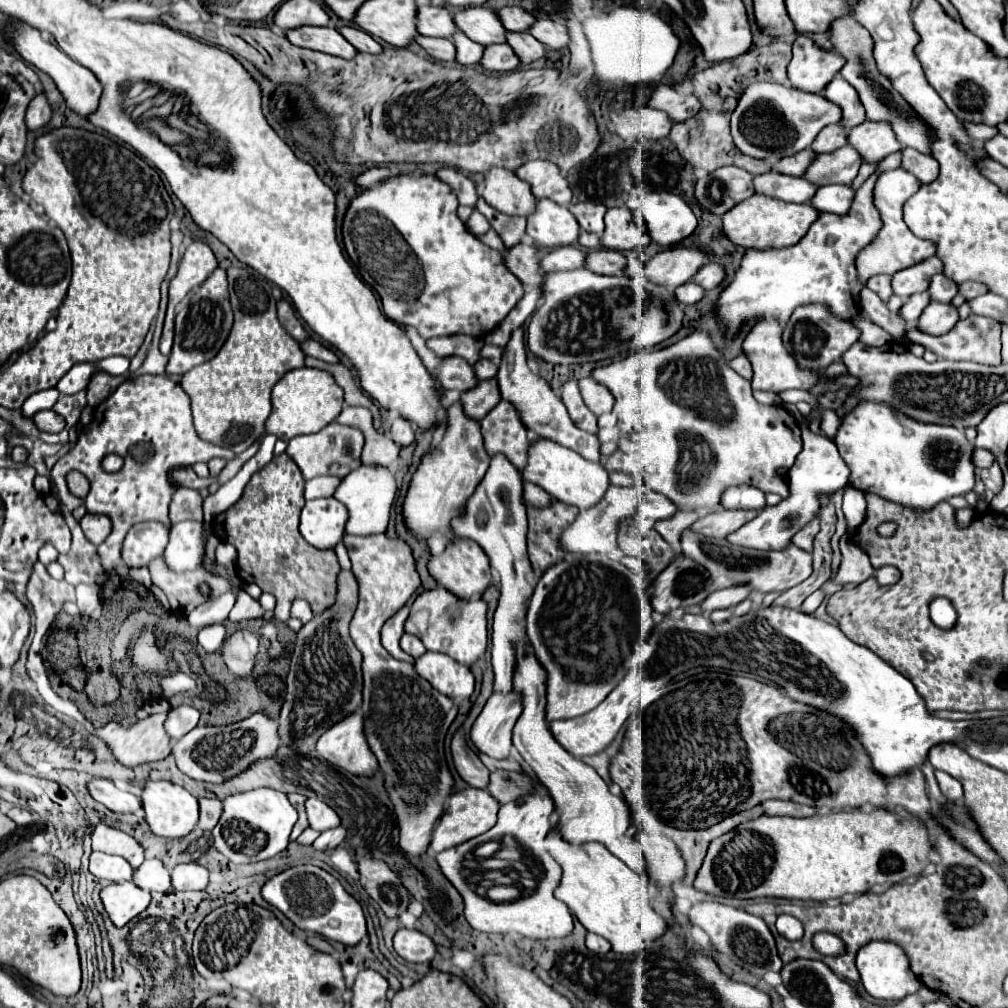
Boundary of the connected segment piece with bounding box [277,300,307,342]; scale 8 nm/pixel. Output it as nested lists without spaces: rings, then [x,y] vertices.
[[[279,300],[277,302],[277,316],[279,316],[279,322],[281,326],[297,340],[297,342],[303,342],[307,338],[307,332],[301,324],[301,320],[297,318],[293,306],[287,302],[287,300]]]

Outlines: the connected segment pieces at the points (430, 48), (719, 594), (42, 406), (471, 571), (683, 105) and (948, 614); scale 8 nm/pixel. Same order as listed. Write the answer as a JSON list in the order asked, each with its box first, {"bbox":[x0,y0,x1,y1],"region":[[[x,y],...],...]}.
[{"bbox":[415,36,455,62],"region":[[[417,36],[415,42],[429,52],[439,62],[455,62],[455,46],[447,38],[427,38],[427,36]]]},{"bbox":[701,586,751,612],"region":[[[731,586],[725,590],[715,590],[707,596],[707,600],[701,604],[703,612],[711,612],[717,608],[729,608],[739,604],[743,598],[747,598],[751,592],[751,586]]]},{"bbox":[21,388,59,418],"region":[[[51,388],[51,390],[41,390],[41,392],[37,392],[37,394],[33,394],[33,396],[29,396],[29,398],[25,400],[25,404],[21,406],[21,412],[23,412],[25,418],[33,418],[35,412],[53,408],[55,402],[57,402],[57,398],[59,398],[59,392],[57,392],[55,388]]]},{"bbox":[427,538,491,600],"region":[[[455,538],[453,542],[449,542],[441,554],[429,558],[427,568],[439,586],[451,590],[455,596],[465,600],[479,598],[485,592],[485,588],[491,584],[491,568],[487,554],[481,550],[481,546],[469,542],[467,538]]]},{"bbox":[649,84,701,122],"region":[[[661,84],[661,86],[655,88],[649,106],[665,110],[671,116],[673,122],[689,120],[689,118],[693,118],[693,114],[697,114],[697,110],[701,110],[701,102],[697,100],[695,94],[675,92],[667,84]]]},{"bbox":[931,598,957,630],"region":[[[935,598],[931,602],[931,620],[939,628],[949,630],[957,624],[957,610],[953,608],[953,604],[947,598]]]}]

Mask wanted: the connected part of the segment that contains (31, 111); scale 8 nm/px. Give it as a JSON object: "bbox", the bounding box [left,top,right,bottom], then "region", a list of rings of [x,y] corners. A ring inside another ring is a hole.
{"bbox":[25,94,51,130],"region":[[[37,94],[31,102],[29,102],[29,108],[27,108],[27,114],[25,114],[25,124],[29,130],[37,130],[41,126],[45,126],[51,118],[51,106],[45,98],[45,94]]]}

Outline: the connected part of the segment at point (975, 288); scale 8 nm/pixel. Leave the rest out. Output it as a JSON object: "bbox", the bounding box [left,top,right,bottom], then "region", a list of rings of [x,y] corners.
{"bbox":[959,282,989,300],"region":[[[963,282],[963,284],[959,286],[959,292],[969,300],[969,298],[977,298],[977,296],[981,296],[981,294],[987,294],[989,290],[987,290],[987,286],[981,284],[981,282]]]}

